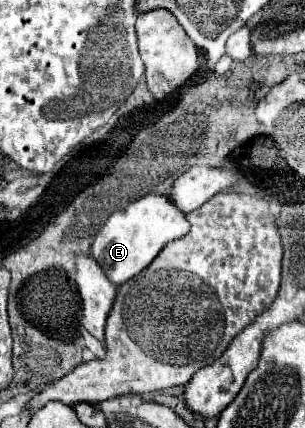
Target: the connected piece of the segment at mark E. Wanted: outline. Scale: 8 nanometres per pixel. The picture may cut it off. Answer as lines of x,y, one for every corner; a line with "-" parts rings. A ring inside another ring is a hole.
146,195
138,201
132,201
124,209
114,211
100,229
100,233
96,235
90,247
90,255
104,269
106,277
114,285
122,285
134,275
138,275
158,257
158,253
166,247
166,243
180,239
188,233
190,223
186,221
184,213
180,213
168,201
170,199
166,199
166,195

